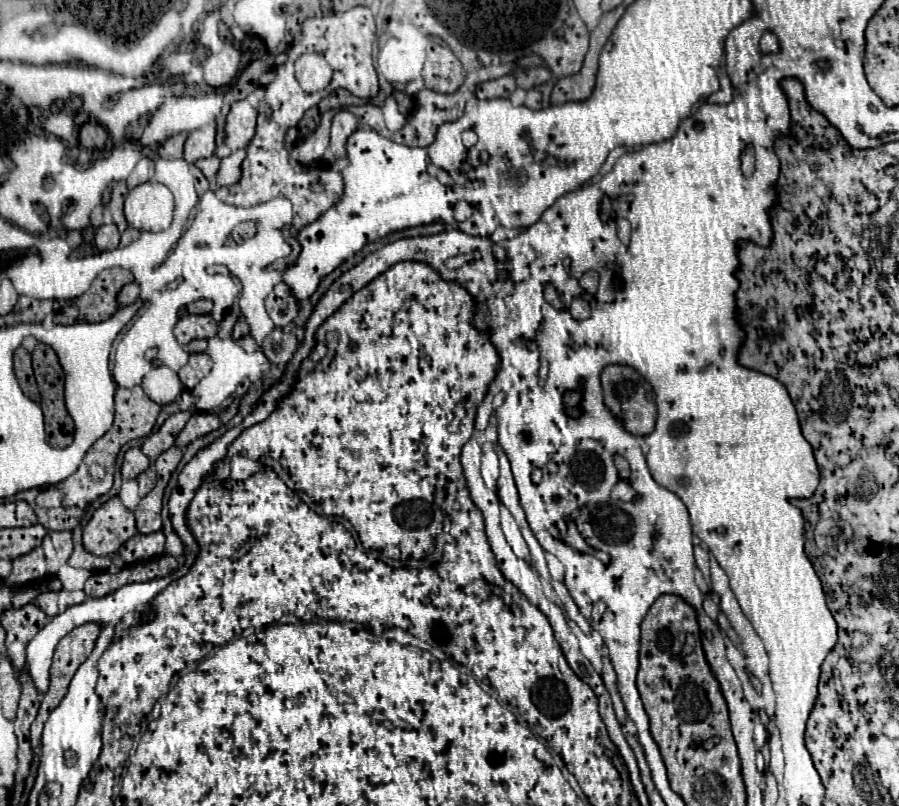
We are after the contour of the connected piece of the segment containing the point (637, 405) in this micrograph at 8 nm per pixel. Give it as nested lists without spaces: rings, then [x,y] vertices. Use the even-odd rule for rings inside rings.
[[[606,366],[602,370],[602,388],[604,388],[604,402],[610,412],[624,422],[624,428],[634,436],[646,436],[654,430],[656,424],[656,402],[652,386],[644,380],[640,372],[630,366]]]

